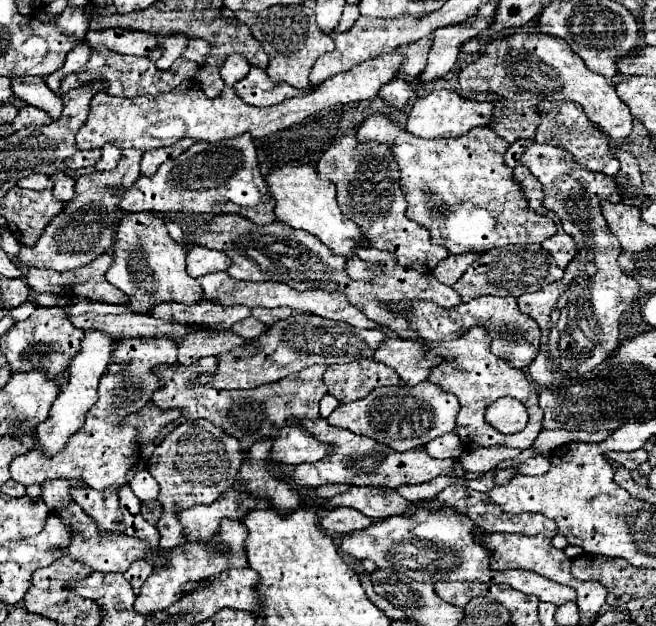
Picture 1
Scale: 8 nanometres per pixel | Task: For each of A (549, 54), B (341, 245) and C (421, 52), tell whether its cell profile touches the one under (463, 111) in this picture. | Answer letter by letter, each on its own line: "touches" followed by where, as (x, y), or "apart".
A: touches (492, 114)
B: apart
C: apart

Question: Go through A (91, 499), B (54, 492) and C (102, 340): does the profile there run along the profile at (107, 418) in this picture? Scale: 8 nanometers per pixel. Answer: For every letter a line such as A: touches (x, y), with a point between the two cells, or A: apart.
A: touches (100, 489)
B: touches (58, 478)
C: touches (77, 430)

